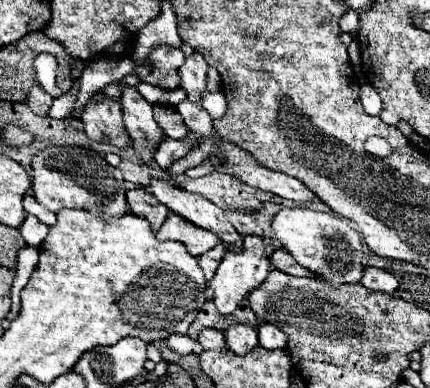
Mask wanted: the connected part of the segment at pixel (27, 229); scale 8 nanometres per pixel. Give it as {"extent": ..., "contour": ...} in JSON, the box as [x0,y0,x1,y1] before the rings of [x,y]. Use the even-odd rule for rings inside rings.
{"extent":[19,216,47,246],"contour":[[[27,216],[25,218],[25,222],[21,224],[21,228],[19,228],[19,232],[21,232],[21,236],[25,238],[25,242],[27,242],[27,246],[41,246],[43,244],[43,240],[45,240],[45,236],[47,236],[47,226],[43,224],[43,222],[39,222],[35,216]]]}

